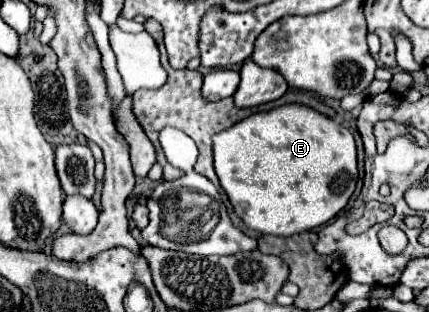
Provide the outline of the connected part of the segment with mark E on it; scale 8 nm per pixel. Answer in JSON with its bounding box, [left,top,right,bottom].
[213,103,357,237]

